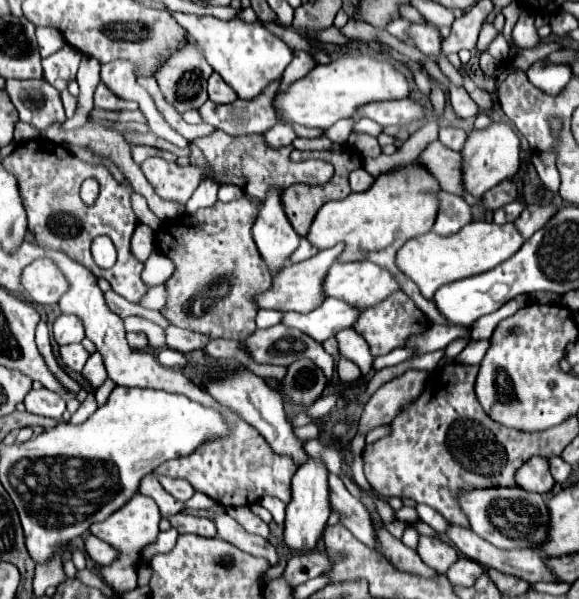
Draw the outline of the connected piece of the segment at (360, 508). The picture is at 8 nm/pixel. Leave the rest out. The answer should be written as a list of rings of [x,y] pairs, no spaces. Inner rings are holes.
[[[330,475],[330,503],[332,503],[332,511],[338,511],[344,517],[342,525],[350,529],[354,537],[358,537],[370,549],[378,547],[376,529],[372,525],[370,513],[358,499],[354,499],[348,493],[348,489],[344,487],[338,475]]]

